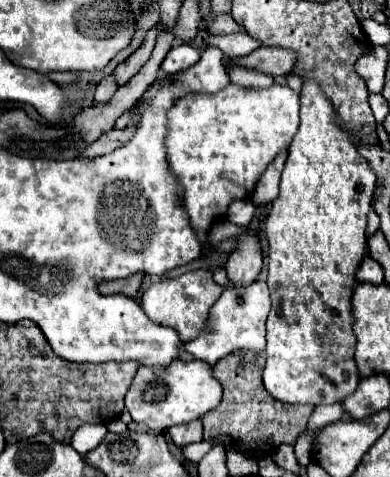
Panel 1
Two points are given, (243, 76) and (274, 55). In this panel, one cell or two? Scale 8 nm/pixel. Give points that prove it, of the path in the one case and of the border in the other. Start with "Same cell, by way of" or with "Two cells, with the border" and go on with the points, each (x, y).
Two cells, with the border (234, 66), (253, 68), (255, 71), (265, 72), (266, 74), (269, 74), (273, 77)

